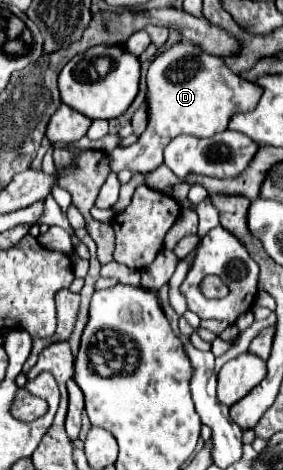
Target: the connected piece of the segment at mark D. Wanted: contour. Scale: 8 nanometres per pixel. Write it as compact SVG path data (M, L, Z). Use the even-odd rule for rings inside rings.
M177 41L155 57L147 71L147 129L143 137L127 147L111 151L111 167L115 173L129 169L133 173L149 173L163 163L165 145L177 135L193 135L199 139L213 137L227 129L229 119L239 111L255 109L261 91L255 83L241 79L225 65L223 57L205 53L199 45Z

